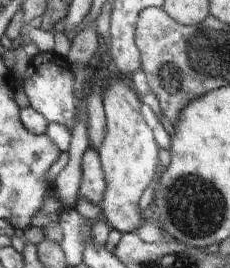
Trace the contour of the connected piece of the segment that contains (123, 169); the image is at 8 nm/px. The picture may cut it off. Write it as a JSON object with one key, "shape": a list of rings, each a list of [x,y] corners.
{"shape":[[[123,79],[113,81],[103,92],[103,105],[106,115],[106,135],[98,148],[103,162],[107,189],[104,200],[100,203],[102,217],[110,224],[111,229],[121,233],[135,231],[141,223],[139,201],[145,193],[145,187],[153,179],[159,149],[153,141],[149,125],[143,121],[137,95],[123,83]]]}

